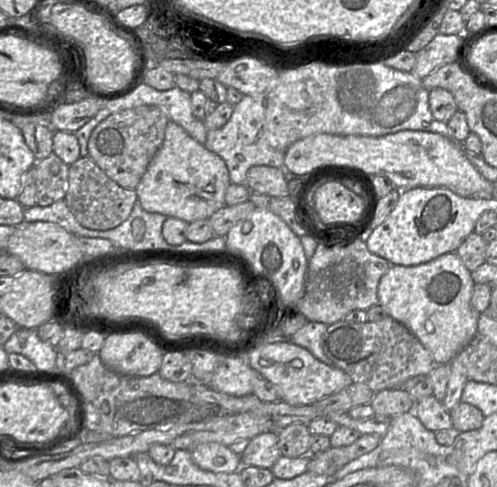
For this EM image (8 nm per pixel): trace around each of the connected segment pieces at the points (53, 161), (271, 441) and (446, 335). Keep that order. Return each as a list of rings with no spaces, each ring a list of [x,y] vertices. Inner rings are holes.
[[[55,153],[34,165],[37,205],[47,207],[63,200],[68,190],[69,165]]]
[[[264,432],[250,439],[240,458],[242,466],[271,469],[280,456],[277,432]]]
[[[455,252],[414,266],[390,264],[378,285],[378,303],[431,353],[435,364],[449,364],[478,334],[479,313],[472,306],[475,282]]]

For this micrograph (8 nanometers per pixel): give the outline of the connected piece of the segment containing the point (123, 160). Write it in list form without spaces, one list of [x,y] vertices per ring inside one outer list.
[[[141,105],[111,114],[91,133],[88,140],[88,156],[119,186],[136,189],[164,141],[168,122],[166,114],[155,105]]]

